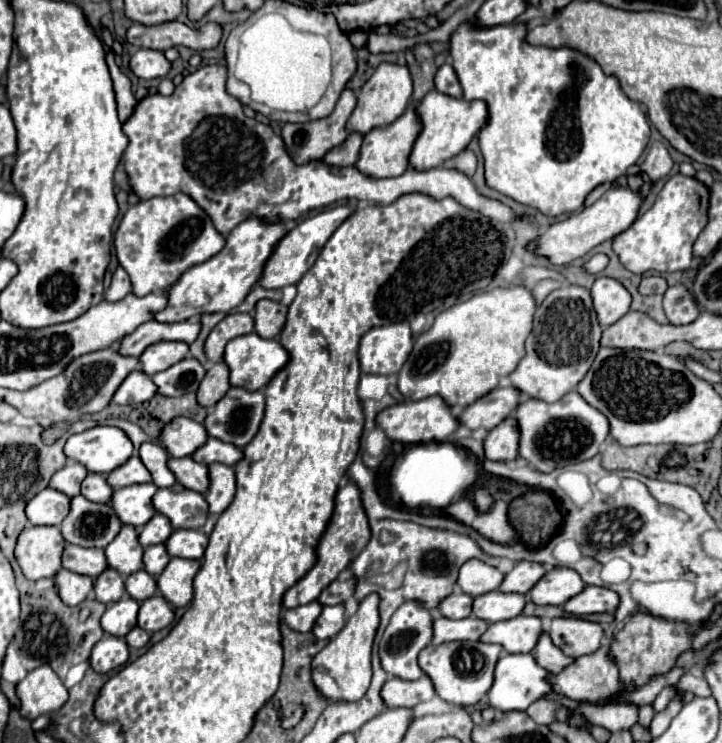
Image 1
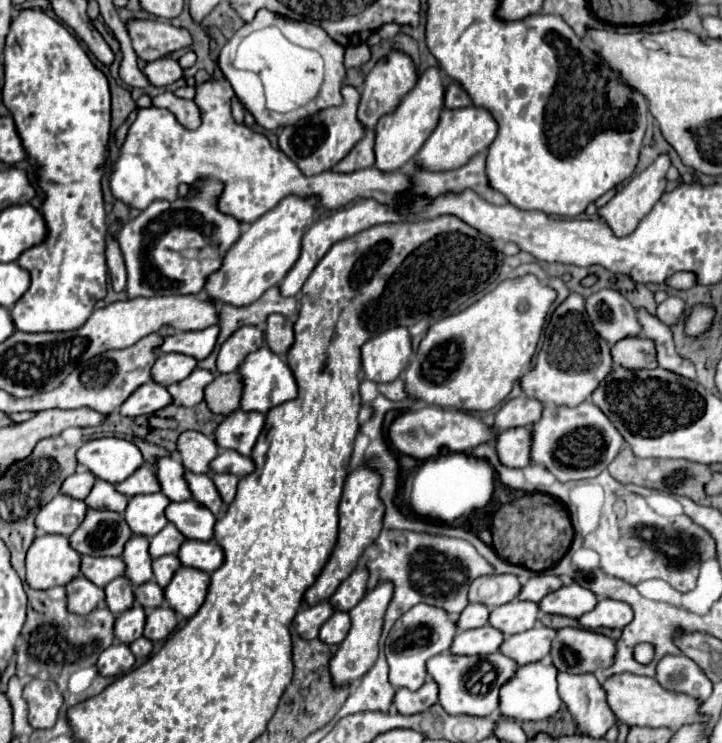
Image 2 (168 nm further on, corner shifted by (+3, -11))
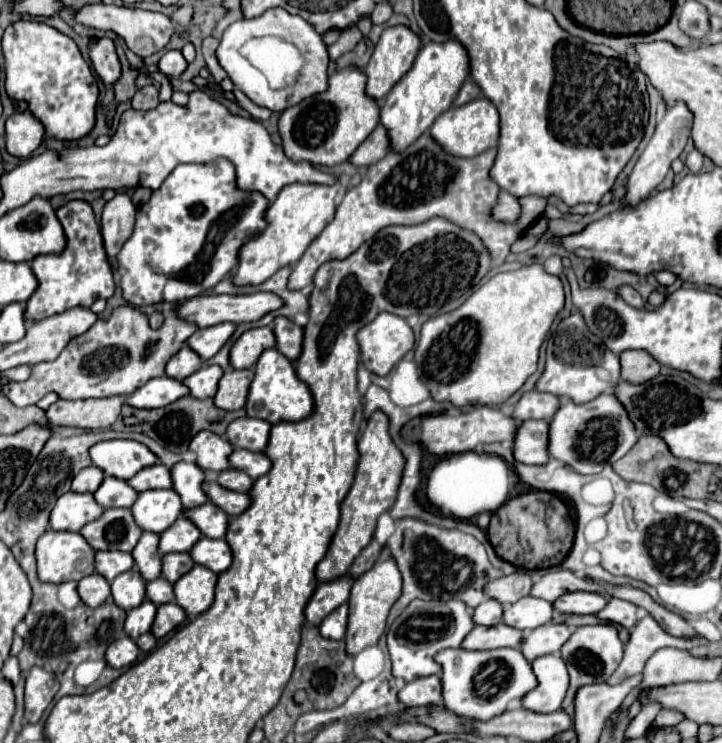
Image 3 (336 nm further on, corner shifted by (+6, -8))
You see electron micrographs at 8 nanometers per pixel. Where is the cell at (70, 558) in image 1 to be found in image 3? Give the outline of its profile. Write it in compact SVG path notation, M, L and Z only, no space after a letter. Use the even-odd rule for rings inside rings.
M96 551L96 573L100 573L104 579L112 581L116 575L132 569L134 559L130 553L100 553Z

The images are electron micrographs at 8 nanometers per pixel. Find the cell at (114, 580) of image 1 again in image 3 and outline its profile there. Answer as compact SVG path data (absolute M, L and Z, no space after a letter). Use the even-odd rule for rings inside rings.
M134 567L134 571L120 573L110 585L112 585L112 599L114 599L114 603L120 605L120 609L124 609L124 611L134 609L146 597L144 579L140 577L136 567Z

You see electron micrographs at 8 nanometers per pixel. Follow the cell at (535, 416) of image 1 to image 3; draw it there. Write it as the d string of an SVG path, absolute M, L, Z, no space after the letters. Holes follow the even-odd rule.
M602 393L600 397L576 405L568 397L560 401L560 409L548 423L548 455L564 463L564 467L580 473L592 475L600 473L606 463L614 463L624 457L636 443L638 435L630 423L624 407L612 393Z

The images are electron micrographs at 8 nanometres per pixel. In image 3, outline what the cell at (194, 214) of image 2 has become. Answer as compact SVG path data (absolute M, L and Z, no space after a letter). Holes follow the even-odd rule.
M218 159L208 165L178 165L166 177L162 187L152 193L148 203L138 209L134 233L118 253L122 297L134 307L144 307L156 303L178 303L210 291L234 269L238 249L266 227L266 209L268 201L260 193L246 193L236 187L234 167L230 161Z

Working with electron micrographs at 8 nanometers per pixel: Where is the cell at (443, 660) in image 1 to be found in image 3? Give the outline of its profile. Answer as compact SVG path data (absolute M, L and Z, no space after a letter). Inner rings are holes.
M444 649L436 653L436 663L442 665L442 697L444 707L456 715L488 721L506 711L508 703L522 699L532 691L538 681L530 663L518 649L492 649L492 651L466 651Z

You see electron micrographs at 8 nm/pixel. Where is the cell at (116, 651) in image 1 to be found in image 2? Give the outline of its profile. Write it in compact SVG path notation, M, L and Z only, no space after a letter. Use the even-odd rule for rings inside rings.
M115 642L111 644L111 648L107 648L107 652L103 652L103 656L99 656L97 668L101 676L121 676L129 672L133 664L135 664L135 656L129 650L129 646Z

